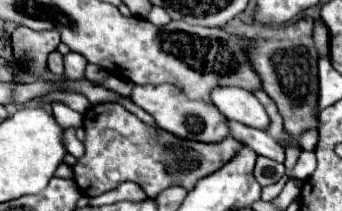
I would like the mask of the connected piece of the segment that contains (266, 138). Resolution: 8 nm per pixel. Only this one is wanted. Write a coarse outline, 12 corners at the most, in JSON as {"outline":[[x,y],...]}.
{"outline":[[229,121],[235,139],[285,163],[285,149],[269,133]]}

